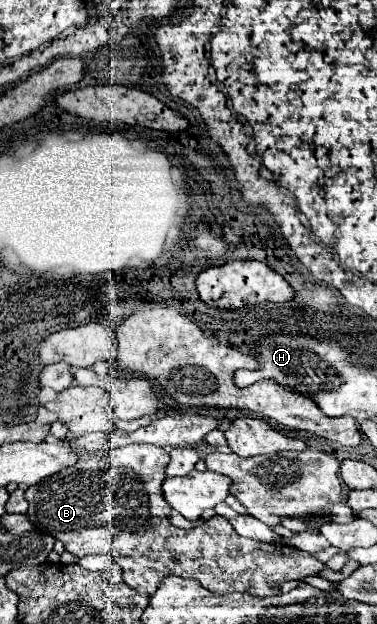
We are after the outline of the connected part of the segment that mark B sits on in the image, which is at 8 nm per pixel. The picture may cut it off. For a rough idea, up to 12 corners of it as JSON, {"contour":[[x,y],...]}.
{"contour":[[167,449],[79,453],[25,491],[77,557],[113,557],[153,595],[165,575],[277,595],[325,565],[239,537],[221,515],[171,527]]}

